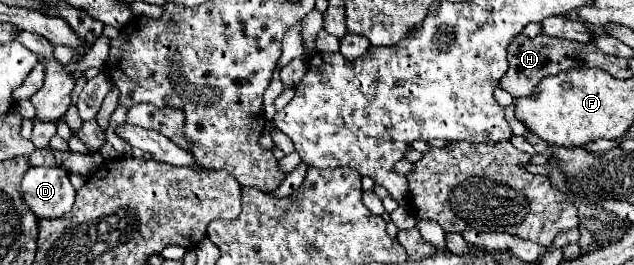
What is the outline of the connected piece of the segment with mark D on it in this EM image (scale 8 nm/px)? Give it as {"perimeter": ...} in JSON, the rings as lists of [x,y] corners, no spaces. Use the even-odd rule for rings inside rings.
{"perimeter":[[[29,167],[21,181],[21,193],[39,219],[61,217],[75,201],[69,173],[61,167]]]}

